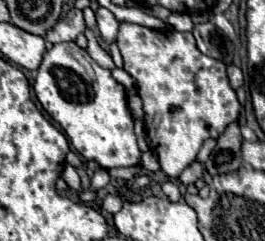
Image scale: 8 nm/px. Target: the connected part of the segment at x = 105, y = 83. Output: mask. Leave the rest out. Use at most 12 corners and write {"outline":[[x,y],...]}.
{"outline":[[76,42],[46,52],[34,92],[100,168],[136,166],[124,86]]}

